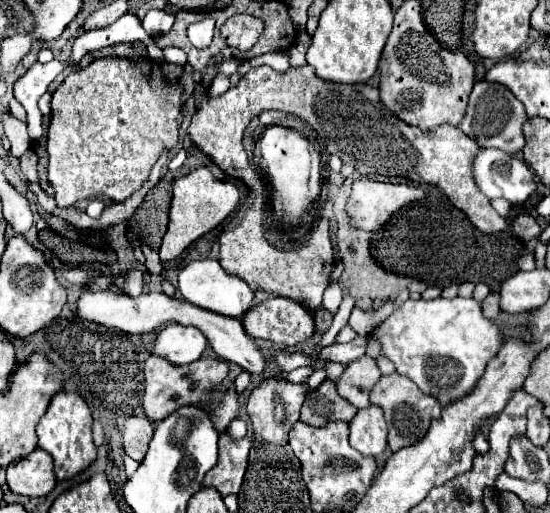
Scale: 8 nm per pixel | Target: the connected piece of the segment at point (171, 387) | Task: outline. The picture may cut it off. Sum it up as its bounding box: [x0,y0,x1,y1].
[143,355,227,421]

